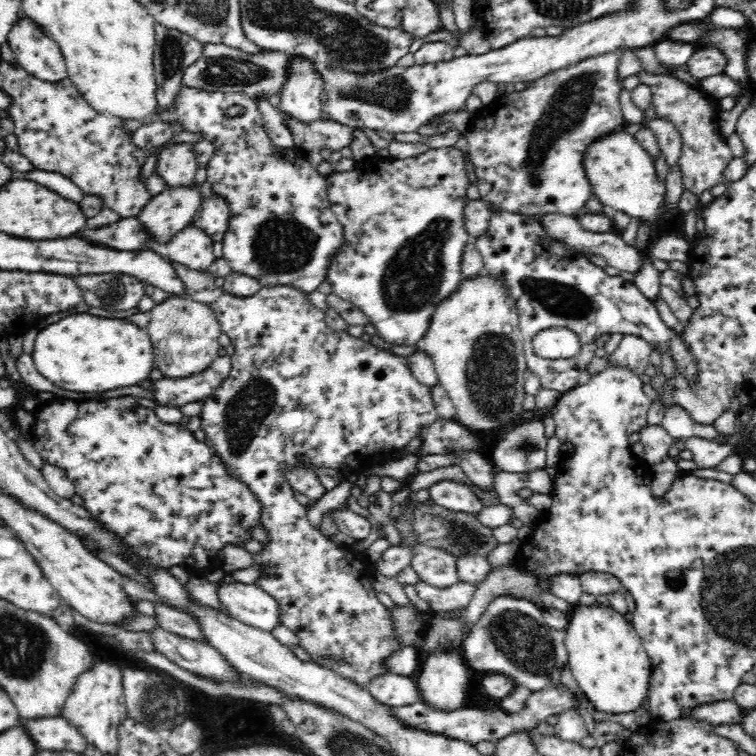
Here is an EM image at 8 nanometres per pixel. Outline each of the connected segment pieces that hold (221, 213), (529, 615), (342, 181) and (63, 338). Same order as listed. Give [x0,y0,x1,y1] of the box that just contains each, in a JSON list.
[[193,195,230,242],[460,595,568,692],[326,146,472,346],[31,313,156,393]]

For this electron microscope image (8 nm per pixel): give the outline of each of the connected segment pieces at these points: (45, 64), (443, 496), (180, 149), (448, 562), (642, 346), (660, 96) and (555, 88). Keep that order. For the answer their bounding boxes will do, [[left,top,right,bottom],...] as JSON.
[[7,18,67,82],[429,481,485,514],[155,143,198,188],[409,542,459,590],[607,334,651,376],[650,73,735,197],[466,52,626,216]]

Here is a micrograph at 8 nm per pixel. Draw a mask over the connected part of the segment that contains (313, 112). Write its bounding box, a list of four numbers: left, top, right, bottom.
[277,56,324,123]

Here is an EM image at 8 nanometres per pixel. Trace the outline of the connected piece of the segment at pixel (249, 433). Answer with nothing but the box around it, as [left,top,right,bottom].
[170,261,440,688]

